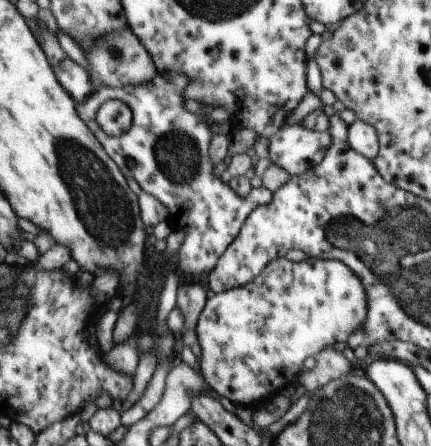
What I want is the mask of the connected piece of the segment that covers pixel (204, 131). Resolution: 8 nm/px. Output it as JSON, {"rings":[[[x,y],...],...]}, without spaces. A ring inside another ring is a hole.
{"rings":[[[160,71],[152,81],[141,86],[128,86],[121,88],[105,87],[96,91],[88,101],[84,102],[82,107],[82,119],[94,127],[94,135],[102,141],[106,151],[110,151],[110,157],[126,167],[128,159],[133,162],[133,167],[127,168],[126,177],[132,177],[140,185],[140,188],[163,203],[170,211],[168,223],[174,225],[174,230],[182,229],[186,232],[186,237],[180,249],[178,250],[180,261],[180,271],[184,275],[193,275],[194,280],[207,279],[211,271],[218,266],[219,259],[225,254],[225,251],[233,245],[238,235],[241,234],[246,220],[250,217],[257,207],[270,205],[273,202],[274,194],[266,186],[254,188],[248,197],[243,198],[239,193],[227,185],[222,178],[216,177],[215,166],[210,155],[211,143],[213,141],[212,131],[210,131],[211,122],[205,118],[198,118],[195,113],[190,113],[184,109],[183,93],[187,87],[185,75],[162,74]],[[110,100],[120,100],[126,103],[133,111],[133,124],[130,129],[119,136],[108,135],[98,123],[98,110]]]}

